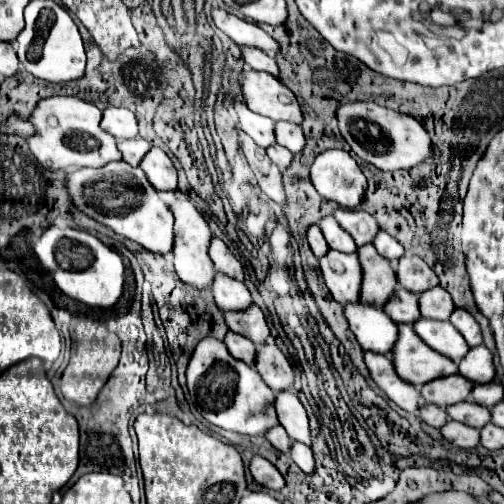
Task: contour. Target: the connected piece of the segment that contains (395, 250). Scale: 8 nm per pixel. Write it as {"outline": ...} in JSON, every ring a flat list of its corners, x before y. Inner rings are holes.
{"outline":[[385,230,379,232,379,236,373,240,373,246,387,260,399,260,405,254,405,248,393,236,389,236]]}

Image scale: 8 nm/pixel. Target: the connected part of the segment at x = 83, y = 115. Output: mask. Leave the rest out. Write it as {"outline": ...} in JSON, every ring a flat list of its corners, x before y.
{"outline":[[77,96,45,98,31,114,31,120,35,120,35,126,39,128,39,136,33,136,29,140,29,148,35,154,37,162,49,170,73,172,83,166,99,168,103,164,121,160,117,140,99,126,101,118,103,112,95,104,85,102]]}

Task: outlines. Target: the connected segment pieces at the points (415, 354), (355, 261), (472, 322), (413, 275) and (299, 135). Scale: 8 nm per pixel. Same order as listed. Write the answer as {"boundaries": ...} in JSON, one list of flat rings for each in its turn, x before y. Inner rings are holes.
{"boundaries":[[[399,324,399,340,395,344,395,368,403,380,417,388,449,374,457,374,457,362,429,348,411,324]],[[329,250,323,260,319,260,321,272,327,288,339,304,355,304,359,302,363,268,359,264,359,254,345,254,337,250]],[[457,308,453,314,451,314,451,324,463,334,463,338,467,340,467,344,473,348,473,346,479,346,483,344,483,336,481,336,481,328,477,324,477,320,465,310,465,308]],[[407,254,403,256,403,260,399,260,397,278,403,288,415,294,439,286,437,274,419,256,413,256,413,254]],[[277,122,277,142,281,146,285,146,287,150,291,150,293,154,303,152,305,148,305,134,301,128,295,128,295,124,287,124,287,122]]]}

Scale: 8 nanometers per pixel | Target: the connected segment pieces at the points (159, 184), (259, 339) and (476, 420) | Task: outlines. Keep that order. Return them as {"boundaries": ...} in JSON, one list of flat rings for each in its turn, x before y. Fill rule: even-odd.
{"boundaries":[[[151,148,151,152,139,164,147,174,147,180,163,192,177,190,177,170,171,158,161,148]],[[251,306,251,312,227,312,225,322,233,332,247,336,257,346,263,346,271,340,267,318,259,306]],[[463,402,463,404,455,404,451,408,447,408,447,414,451,420,457,420,461,424,467,424,471,428,483,428,485,424,491,422,491,412,489,408,483,408,475,402]]]}

